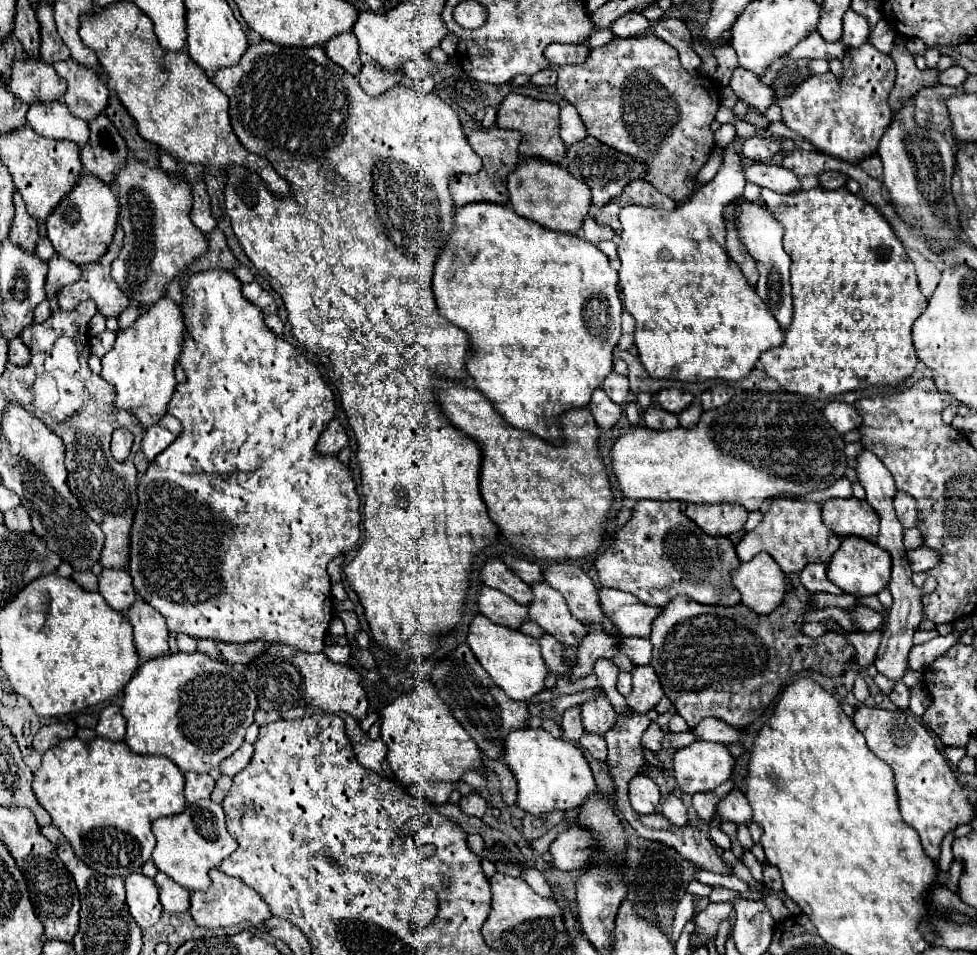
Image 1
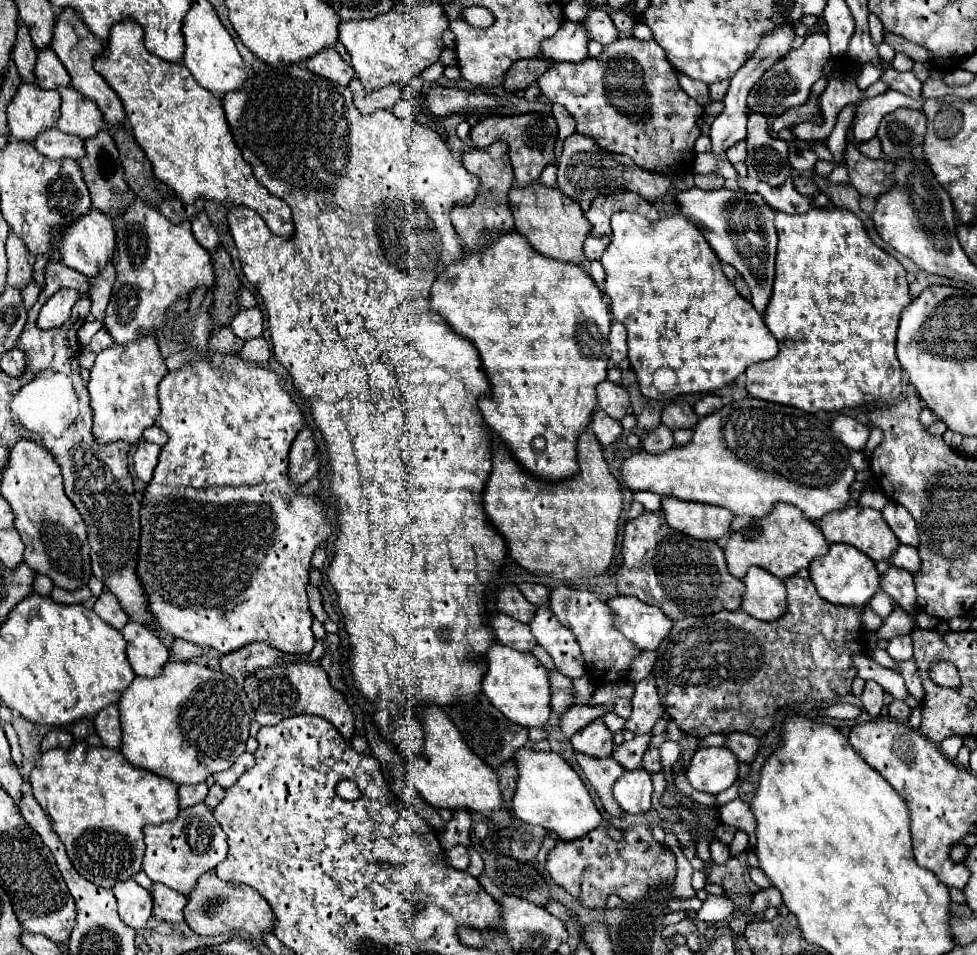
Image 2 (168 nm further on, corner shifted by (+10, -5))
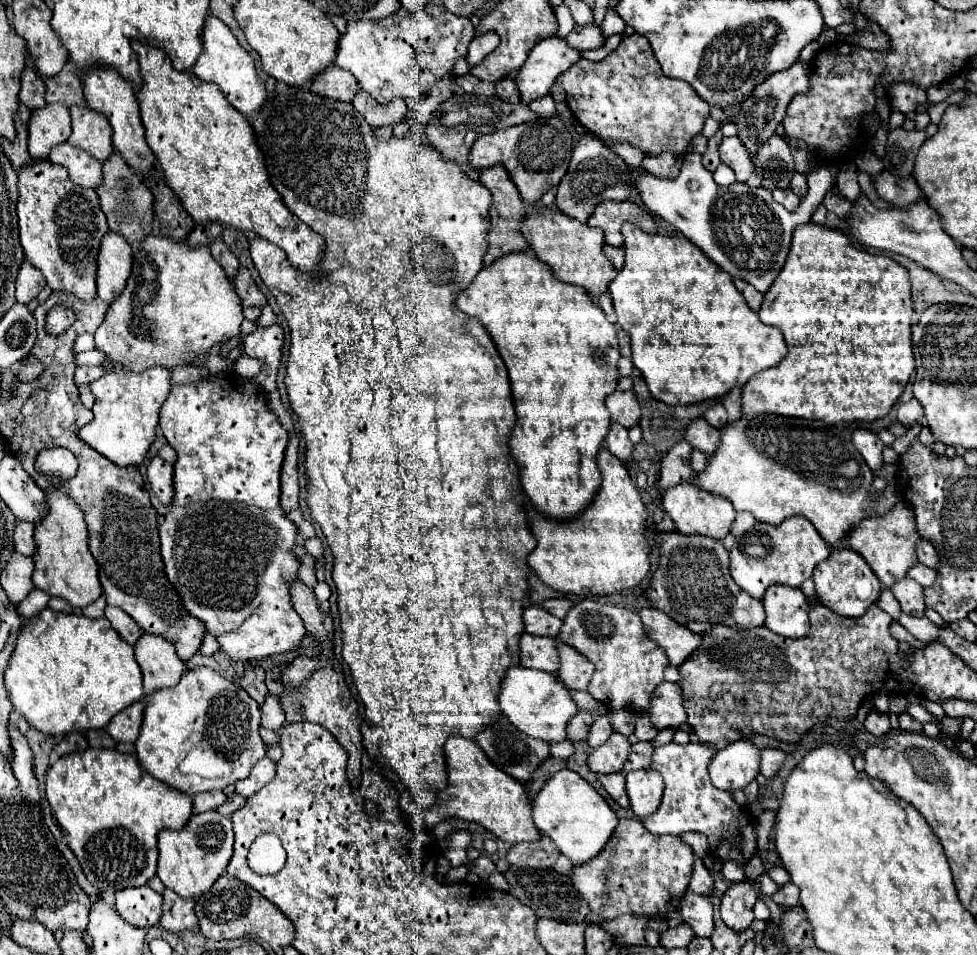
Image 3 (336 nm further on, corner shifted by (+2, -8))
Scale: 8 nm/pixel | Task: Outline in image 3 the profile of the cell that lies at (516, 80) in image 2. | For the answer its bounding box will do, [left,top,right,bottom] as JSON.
[495,76,521,104]

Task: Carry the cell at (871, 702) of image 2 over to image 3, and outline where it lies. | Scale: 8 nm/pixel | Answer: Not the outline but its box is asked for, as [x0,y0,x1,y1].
[863,708,891,736]

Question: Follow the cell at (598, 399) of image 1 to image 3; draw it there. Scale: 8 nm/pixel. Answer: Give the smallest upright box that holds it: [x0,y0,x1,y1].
[605,422,633,462]

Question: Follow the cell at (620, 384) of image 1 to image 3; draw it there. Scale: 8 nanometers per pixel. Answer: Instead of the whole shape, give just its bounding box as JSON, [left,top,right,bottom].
[605,390,641,428]

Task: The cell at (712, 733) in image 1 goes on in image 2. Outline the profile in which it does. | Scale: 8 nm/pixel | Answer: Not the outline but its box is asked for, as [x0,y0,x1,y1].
[727,733,759,763]

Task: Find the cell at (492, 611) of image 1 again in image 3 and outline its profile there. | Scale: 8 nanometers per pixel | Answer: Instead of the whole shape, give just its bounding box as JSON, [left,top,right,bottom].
[519,632,559,674]

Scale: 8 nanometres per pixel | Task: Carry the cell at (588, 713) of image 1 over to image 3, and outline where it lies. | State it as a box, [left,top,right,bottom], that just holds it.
[587,732,631,774]

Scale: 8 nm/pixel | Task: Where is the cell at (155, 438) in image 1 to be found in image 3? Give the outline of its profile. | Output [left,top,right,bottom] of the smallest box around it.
[147,456,173,506]

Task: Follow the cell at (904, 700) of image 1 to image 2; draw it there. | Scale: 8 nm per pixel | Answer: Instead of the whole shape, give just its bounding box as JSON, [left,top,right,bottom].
[889,701,911,721]

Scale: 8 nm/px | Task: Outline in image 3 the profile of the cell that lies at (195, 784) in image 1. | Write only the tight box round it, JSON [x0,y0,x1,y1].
[193,790,225,812]

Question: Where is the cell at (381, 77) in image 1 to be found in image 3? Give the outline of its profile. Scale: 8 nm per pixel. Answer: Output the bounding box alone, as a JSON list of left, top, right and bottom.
[353,90,407,128]

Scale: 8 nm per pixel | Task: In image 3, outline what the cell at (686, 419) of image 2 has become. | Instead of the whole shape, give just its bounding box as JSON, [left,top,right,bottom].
[685,418,721,454]

